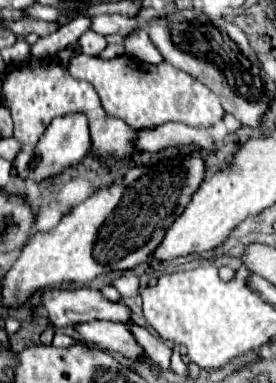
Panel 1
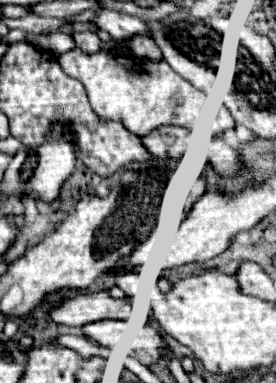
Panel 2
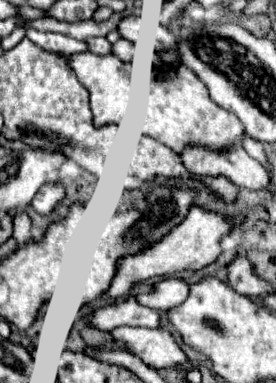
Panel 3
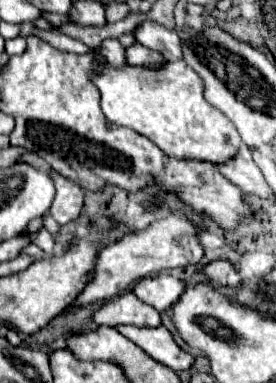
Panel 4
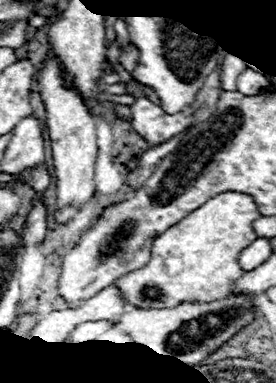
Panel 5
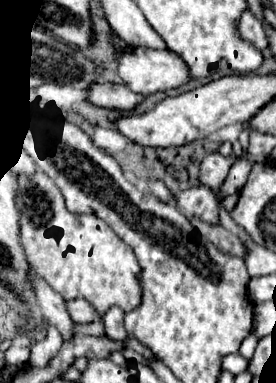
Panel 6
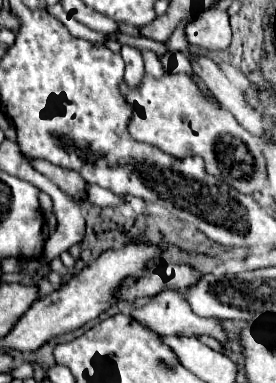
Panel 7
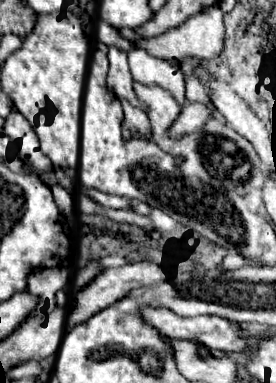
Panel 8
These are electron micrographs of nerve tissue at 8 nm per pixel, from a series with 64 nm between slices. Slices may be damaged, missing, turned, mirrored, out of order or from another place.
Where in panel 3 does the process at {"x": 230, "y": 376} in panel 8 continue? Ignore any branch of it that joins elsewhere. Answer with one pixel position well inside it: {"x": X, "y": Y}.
{"x": 158, "y": 348}

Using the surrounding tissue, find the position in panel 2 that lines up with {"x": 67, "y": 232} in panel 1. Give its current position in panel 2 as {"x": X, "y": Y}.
{"x": 65, "y": 231}

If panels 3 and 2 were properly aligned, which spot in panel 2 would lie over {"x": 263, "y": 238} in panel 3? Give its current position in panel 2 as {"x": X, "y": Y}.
{"x": 265, "y": 239}

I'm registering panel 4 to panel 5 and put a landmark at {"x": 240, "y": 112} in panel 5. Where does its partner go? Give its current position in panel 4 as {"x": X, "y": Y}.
{"x": 27, "y": 125}

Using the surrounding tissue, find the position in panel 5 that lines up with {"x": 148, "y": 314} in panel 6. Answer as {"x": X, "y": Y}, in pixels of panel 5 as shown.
{"x": 261, "y": 196}

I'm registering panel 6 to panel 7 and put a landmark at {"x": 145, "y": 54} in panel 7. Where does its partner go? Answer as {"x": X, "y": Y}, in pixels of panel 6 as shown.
{"x": 97, "y": 323}

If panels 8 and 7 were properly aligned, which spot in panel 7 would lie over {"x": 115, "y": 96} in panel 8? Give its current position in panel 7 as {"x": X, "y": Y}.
{"x": 128, "y": 98}

